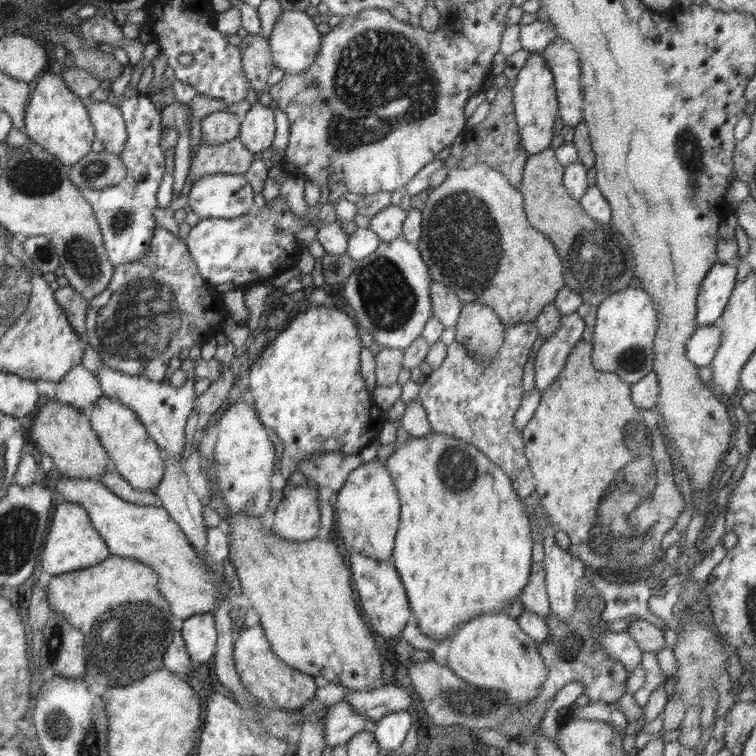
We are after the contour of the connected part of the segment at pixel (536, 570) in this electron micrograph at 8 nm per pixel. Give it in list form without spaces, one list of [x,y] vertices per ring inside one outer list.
[[[532,563],[530,576],[523,591],[519,594],[523,608],[546,618],[551,613],[543,563]]]

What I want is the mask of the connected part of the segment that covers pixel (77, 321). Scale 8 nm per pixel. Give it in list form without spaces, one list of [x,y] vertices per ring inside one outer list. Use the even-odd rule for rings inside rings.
[[[70,285],[59,287],[54,291],[54,296],[57,304],[63,308],[74,332],[78,334],[81,340],[86,338],[85,318],[89,301]]]

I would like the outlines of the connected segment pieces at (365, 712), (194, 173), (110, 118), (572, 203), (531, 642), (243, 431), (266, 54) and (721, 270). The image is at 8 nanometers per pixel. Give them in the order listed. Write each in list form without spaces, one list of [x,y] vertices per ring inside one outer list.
[[[394,684],[370,691],[350,691],[344,701],[373,724],[388,713],[407,711],[412,706],[408,692],[402,686]]]
[[[239,137],[218,146],[203,144],[200,141],[188,175],[192,182],[207,174],[243,175],[250,168],[253,156],[254,153],[242,144]]]
[[[88,98],[84,103],[95,130],[95,137],[104,143],[106,151],[121,157],[123,144],[127,139],[121,110],[108,101],[93,101]]]
[[[547,148],[538,154],[530,154],[525,162],[523,179],[519,191],[523,194],[524,211],[528,222],[538,232],[545,234],[555,246],[564,265],[565,286],[580,293],[584,303],[598,306],[607,296],[630,286],[634,275],[624,242],[616,236],[615,226],[602,225],[584,212],[577,200],[574,200],[563,185],[565,166],[559,163],[555,151]]]
[[[506,612],[484,613],[460,625],[449,640],[447,667],[481,691],[505,694],[514,705],[528,702],[542,692],[547,666],[539,655],[538,641],[528,636],[517,619]]]
[[[244,400],[235,401],[220,418],[211,462],[219,492],[230,512],[255,517],[268,514],[270,494],[273,491],[270,484],[274,475],[274,458],[274,444],[270,442],[254,408]]]
[[[248,33],[241,38],[240,49],[244,73],[255,91],[263,89],[276,68],[272,61],[269,39],[266,36]]]
[[[714,263],[704,277],[696,301],[696,322],[698,325],[712,325],[720,322],[724,307],[728,304],[736,284],[736,266]]]

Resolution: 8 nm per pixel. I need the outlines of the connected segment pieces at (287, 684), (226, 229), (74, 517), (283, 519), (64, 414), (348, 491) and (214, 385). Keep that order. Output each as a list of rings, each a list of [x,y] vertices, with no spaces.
[[[261,625],[244,627],[239,632],[234,643],[233,657],[242,686],[268,708],[298,711],[314,699],[317,690],[314,677],[282,662],[271,649]]]
[[[282,193],[273,200],[273,203],[265,205],[262,210],[253,208],[248,214],[233,219],[200,218],[198,223],[190,229],[184,241],[204,280],[213,285],[233,282],[245,289],[251,286],[249,284],[251,282],[263,282],[265,279],[274,278],[283,271],[295,267],[300,259],[302,247],[296,240],[296,234],[307,226],[308,221],[294,216],[288,210],[288,203]]]
[[[64,501],[56,505],[52,525],[41,553],[42,570],[52,576],[77,571],[97,564],[110,556],[104,539],[96,532],[88,513],[79,504]]]
[[[310,482],[307,486],[298,485],[286,491],[272,513],[269,527],[292,542],[315,539],[320,526],[317,488]]]
[[[54,398],[40,406],[38,413],[33,414],[32,439],[34,439],[36,454],[51,456],[54,468],[70,479],[86,479],[99,481],[111,469],[108,453],[102,447],[98,436],[92,431],[87,413],[62,404]]]
[[[377,456],[372,461],[363,461],[356,470],[348,475],[346,483],[334,495],[334,520],[336,520],[334,536],[341,537],[346,549],[350,548],[368,558],[384,561],[391,559],[401,511],[398,493],[394,481],[392,481],[392,477],[390,477],[390,473],[385,467],[385,463],[379,463]]]
[[[222,364],[221,375],[217,381],[212,381],[209,388],[195,398],[194,409],[200,414],[213,415],[229,398],[235,378],[230,368]]]

